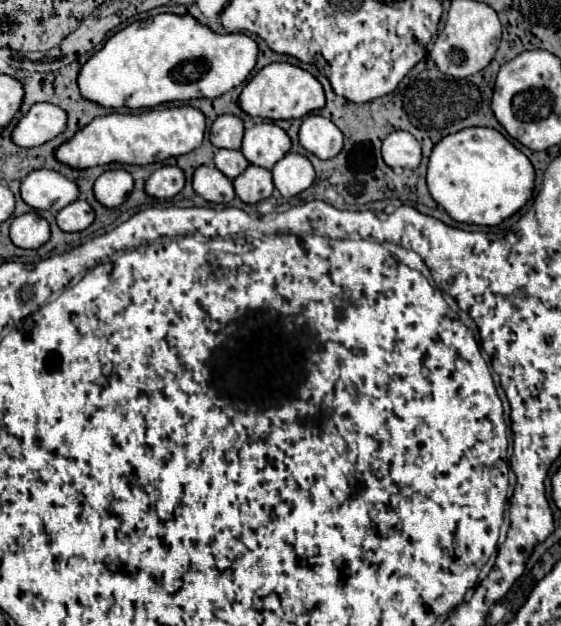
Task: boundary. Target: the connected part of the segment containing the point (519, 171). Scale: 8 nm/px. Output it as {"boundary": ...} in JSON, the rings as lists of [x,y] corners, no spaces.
{"boundary":[[[468,127],[434,145],[428,161],[428,191],[446,213],[460,223],[498,225],[512,217],[534,191],[534,167],[500,131]]]}

